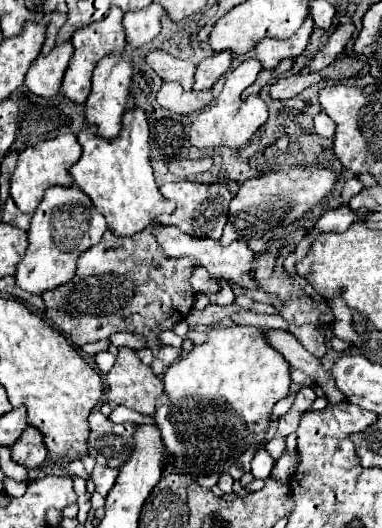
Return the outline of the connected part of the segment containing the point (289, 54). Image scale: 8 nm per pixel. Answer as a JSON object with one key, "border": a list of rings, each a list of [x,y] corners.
{"border":[[[305,18],[303,26],[287,40],[273,40],[273,38],[265,38],[255,46],[255,58],[261,62],[263,68],[273,70],[281,60],[285,58],[297,58],[305,46],[309,44],[309,36],[313,32],[313,20]]]}

